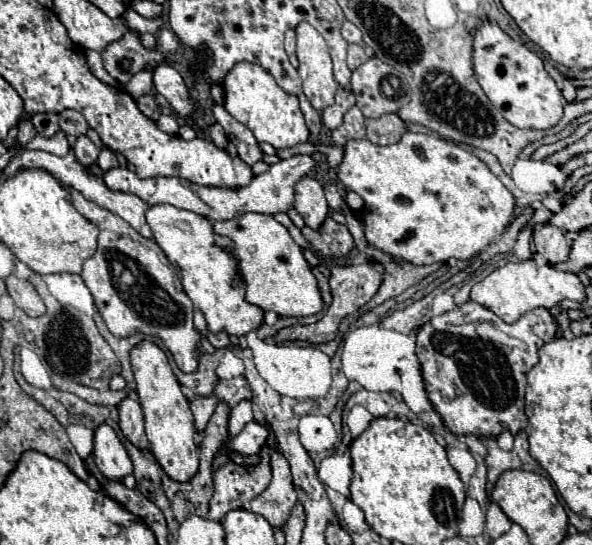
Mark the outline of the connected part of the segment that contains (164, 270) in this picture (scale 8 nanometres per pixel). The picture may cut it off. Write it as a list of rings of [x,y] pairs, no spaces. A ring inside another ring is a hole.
[[[75,189],[69,191],[75,209],[101,229],[97,253],[85,261],[81,277],[89,287],[109,331],[119,339],[137,333],[145,337],[157,337],[171,351],[177,367],[183,373],[195,373],[201,355],[199,333],[193,325],[195,307],[183,291],[177,267],[165,257],[161,247],[153,239],[141,237],[135,229],[131,229],[131,225],[127,225],[127,221],[87,201]],[[125,271],[127,281],[119,281]]]

